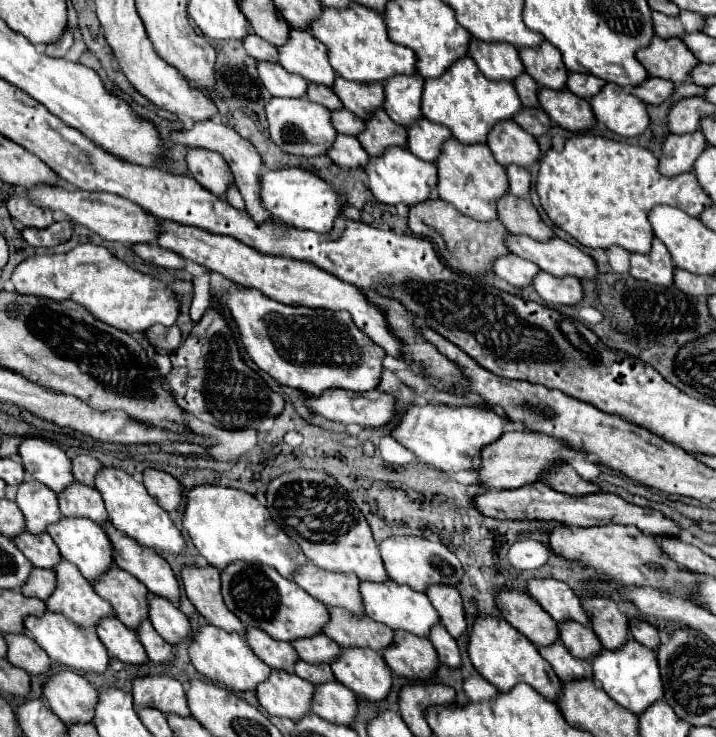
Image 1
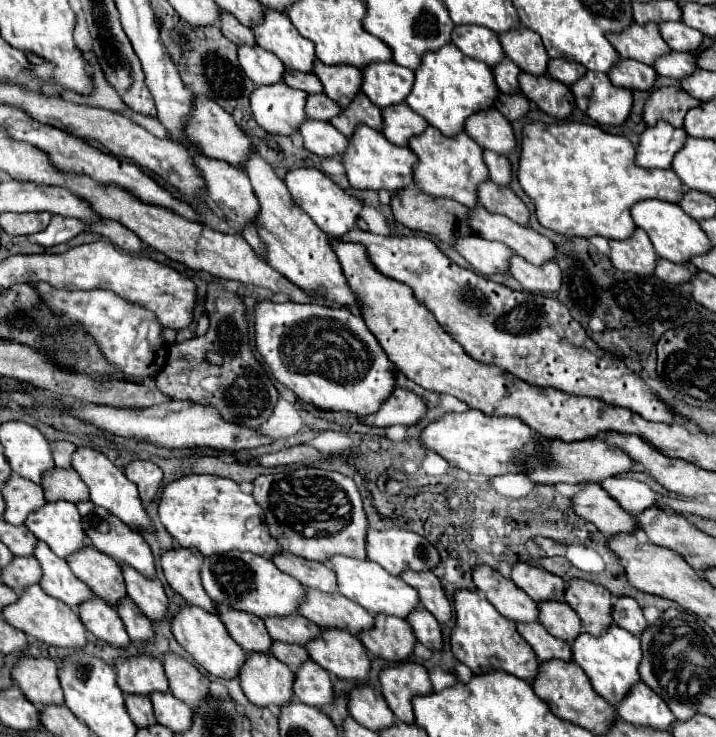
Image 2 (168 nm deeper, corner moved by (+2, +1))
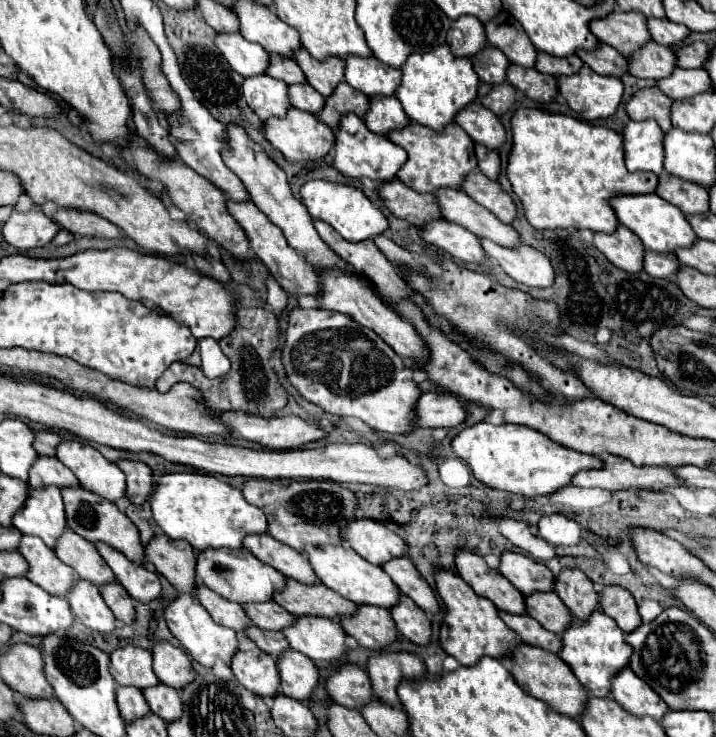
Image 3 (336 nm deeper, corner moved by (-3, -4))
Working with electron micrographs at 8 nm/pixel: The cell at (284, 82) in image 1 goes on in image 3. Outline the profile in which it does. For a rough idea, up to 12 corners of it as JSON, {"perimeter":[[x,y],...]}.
{"perimeter":[[239,32],[217,34],[215,46],[245,78],[265,74],[269,54]]}

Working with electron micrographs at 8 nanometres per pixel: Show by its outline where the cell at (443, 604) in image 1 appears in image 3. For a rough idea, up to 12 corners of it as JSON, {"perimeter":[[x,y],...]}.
{"perimeter":[[409,558],[381,564],[395,586],[421,610],[439,610],[433,590]]}

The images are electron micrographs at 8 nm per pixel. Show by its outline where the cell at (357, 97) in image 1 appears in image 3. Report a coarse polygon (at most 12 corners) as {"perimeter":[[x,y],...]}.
{"perimeter":[[305,48],[293,52],[307,82],[329,96],[343,82],[343,60],[315,60]]}

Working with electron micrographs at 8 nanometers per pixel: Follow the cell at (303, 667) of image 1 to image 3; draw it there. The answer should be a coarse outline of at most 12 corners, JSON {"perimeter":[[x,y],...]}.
{"perimeter":[[249,626],[247,638],[269,656],[289,648],[281,632]]}

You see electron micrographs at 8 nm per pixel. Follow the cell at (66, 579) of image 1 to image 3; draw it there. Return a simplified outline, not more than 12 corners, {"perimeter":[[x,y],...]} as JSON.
{"perimeter":[[21,536],[25,578],[65,596],[75,572],[37,536]]}

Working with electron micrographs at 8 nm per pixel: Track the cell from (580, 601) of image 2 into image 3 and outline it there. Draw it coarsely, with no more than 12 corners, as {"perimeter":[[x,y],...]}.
{"perimeter":[[563,568],[553,590],[579,620],[599,608],[599,592],[577,568]]}

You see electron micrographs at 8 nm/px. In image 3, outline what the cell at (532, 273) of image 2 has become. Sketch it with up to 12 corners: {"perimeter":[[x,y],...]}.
{"perimeter":[[479,238],[487,256],[513,280],[547,288],[555,272],[527,244],[507,248]]}

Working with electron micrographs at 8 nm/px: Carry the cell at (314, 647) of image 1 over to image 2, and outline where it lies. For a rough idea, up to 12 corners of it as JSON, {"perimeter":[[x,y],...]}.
{"perimeter":[[302,615],[264,619],[274,641],[306,645],[322,629]]}

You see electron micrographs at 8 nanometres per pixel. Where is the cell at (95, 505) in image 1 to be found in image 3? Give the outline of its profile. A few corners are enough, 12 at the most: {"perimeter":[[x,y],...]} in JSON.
{"perimeter":[[39,454],[29,486],[77,486],[75,474],[53,456]]}

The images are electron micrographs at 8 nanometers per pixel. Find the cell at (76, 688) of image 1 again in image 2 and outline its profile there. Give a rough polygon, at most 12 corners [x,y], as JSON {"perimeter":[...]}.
{"perimeter":[[22,657],[14,681],[38,709],[64,705],[58,665]]}

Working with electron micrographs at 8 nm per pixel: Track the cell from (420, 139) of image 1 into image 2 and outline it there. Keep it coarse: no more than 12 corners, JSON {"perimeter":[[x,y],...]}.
{"perimeter":[[406,103],[386,107],[384,137],[400,147],[428,129]]}

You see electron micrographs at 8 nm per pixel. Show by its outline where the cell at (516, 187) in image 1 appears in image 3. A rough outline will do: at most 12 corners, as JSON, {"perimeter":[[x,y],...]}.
{"perimeter":[[475,144],[479,170],[497,180],[501,160],[495,150]]}

